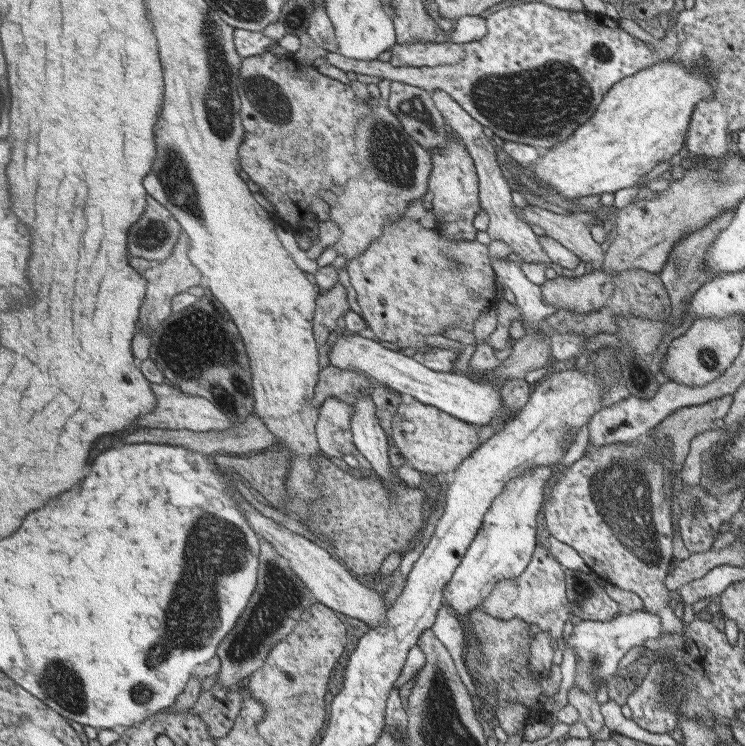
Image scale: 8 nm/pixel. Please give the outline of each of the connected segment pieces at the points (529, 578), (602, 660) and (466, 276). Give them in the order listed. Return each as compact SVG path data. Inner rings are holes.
M535 542L535 552L532 553L528 566L517 578L499 580L495 590L486 599L481 599L477 609L482 609L485 614L497 620L513 620L521 618L527 624L537 626L541 632L549 634L549 644L555 648L555 640L561 637L565 621L569 616L572 606L567 601L567 586L564 582L564 567L552 556L550 550L543 548Z
M623 611L609 621L578 620L565 638L565 646L575 654L574 686L593 688L600 682L618 675L617 663L632 647L642 645L648 638L661 636L660 619L646 611Z
M403 217L395 224L389 224L379 238L373 240L372 244L369 244L369 247L361 254L349 259L345 267L349 282L356 292L356 301L361 309L361 318L364 320L366 327L381 341L397 344L399 348L405 350L408 347L423 345L424 335L442 334L448 326L472 332L474 320L477 318L478 313L485 308L491 307L491 309L494 309L494 302L499 299L495 296L495 291L497 291L495 284L499 283L501 285L501 282L497 280L496 272L493 272L492 259L487 256L487 253L489 253L487 246L479 243L477 240L447 240L447 238L439 236L439 232L436 229L429 230L423 228L417 220Z

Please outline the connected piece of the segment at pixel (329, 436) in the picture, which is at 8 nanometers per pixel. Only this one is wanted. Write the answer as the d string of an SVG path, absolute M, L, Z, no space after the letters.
M331 396L319 409L317 438L324 453L342 458L343 454L355 456L357 448L351 438L352 404L341 402L341 398Z

